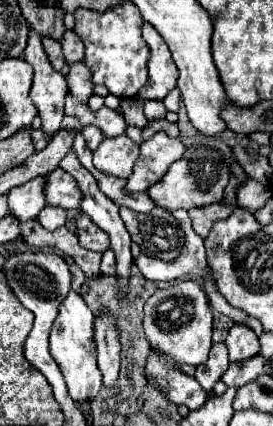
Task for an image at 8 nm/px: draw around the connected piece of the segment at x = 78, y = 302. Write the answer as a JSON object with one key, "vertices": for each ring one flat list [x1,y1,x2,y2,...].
{"vertices":[[70,289,66,299,58,307,58,317,50,331,50,355,58,363,62,375,66,379,70,397,74,401,92,399,100,391,100,385,102,385,102,373,98,371,98,365,96,365,92,321,94,321,94,315,92,315,90,307,86,305,86,301,76,291]]}

